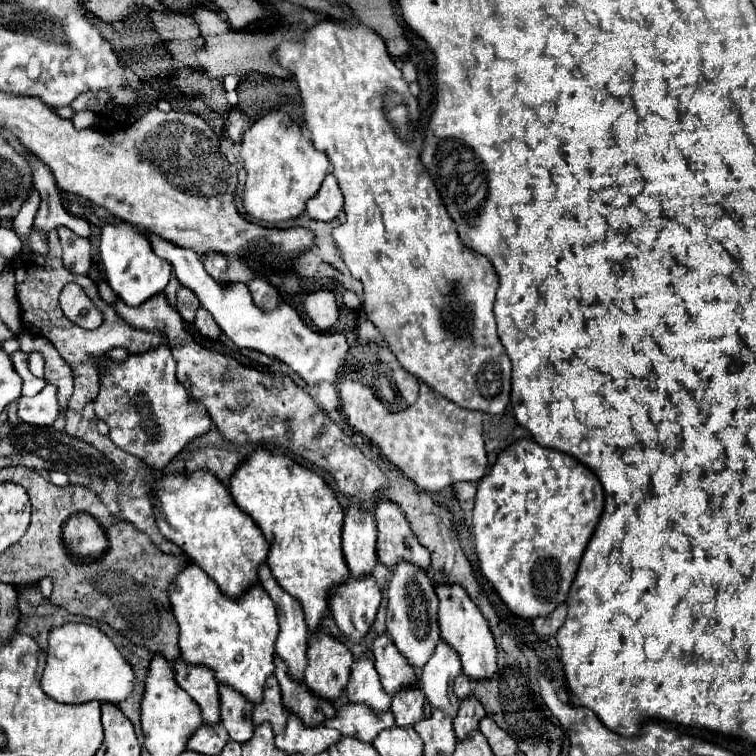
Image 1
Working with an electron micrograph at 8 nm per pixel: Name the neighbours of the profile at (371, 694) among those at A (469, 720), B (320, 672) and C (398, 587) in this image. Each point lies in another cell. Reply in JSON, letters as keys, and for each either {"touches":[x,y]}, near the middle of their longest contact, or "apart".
{"A":"apart","B":{"touches":[349,675]},"C":"apart"}

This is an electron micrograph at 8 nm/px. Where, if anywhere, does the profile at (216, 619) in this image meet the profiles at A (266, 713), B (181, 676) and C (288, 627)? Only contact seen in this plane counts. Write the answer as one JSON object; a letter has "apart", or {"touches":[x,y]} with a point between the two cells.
{"A":{"touches":[262,689]},"B":{"touches":[201,665]},"C":{"touches":[275,612]}}

